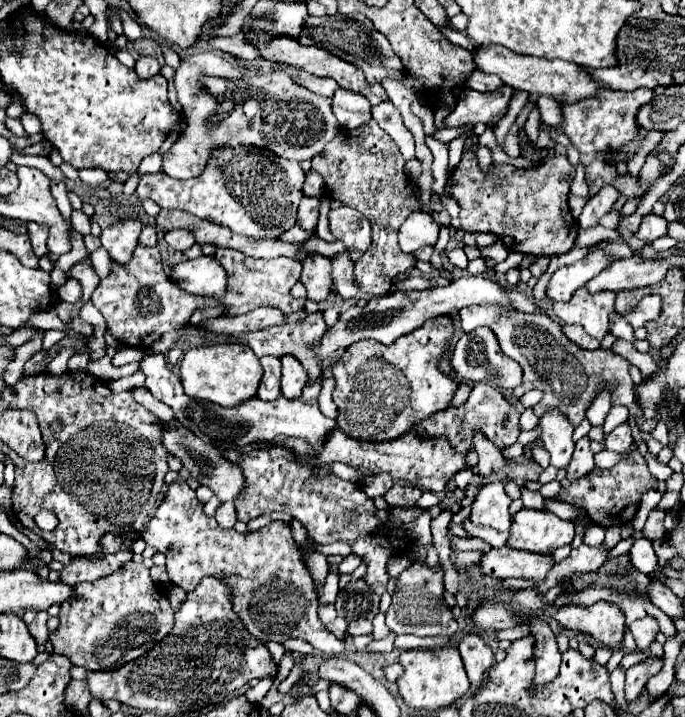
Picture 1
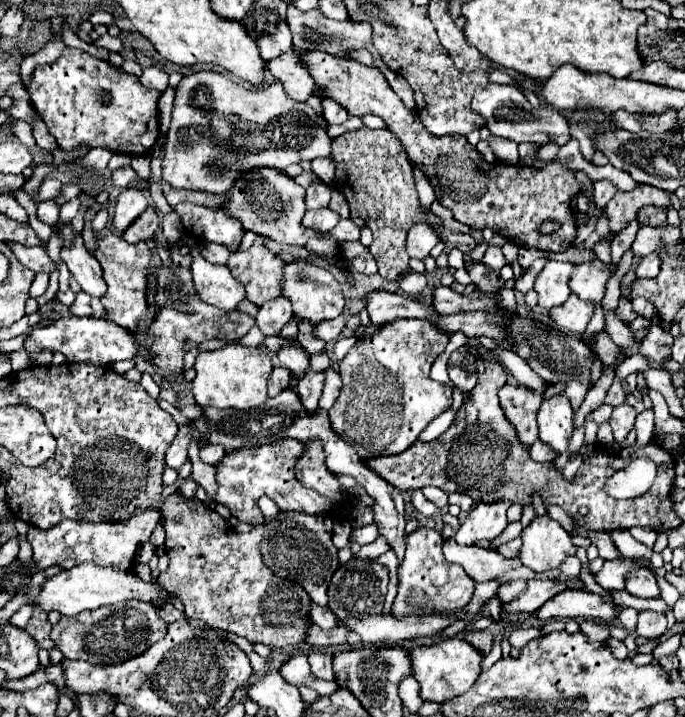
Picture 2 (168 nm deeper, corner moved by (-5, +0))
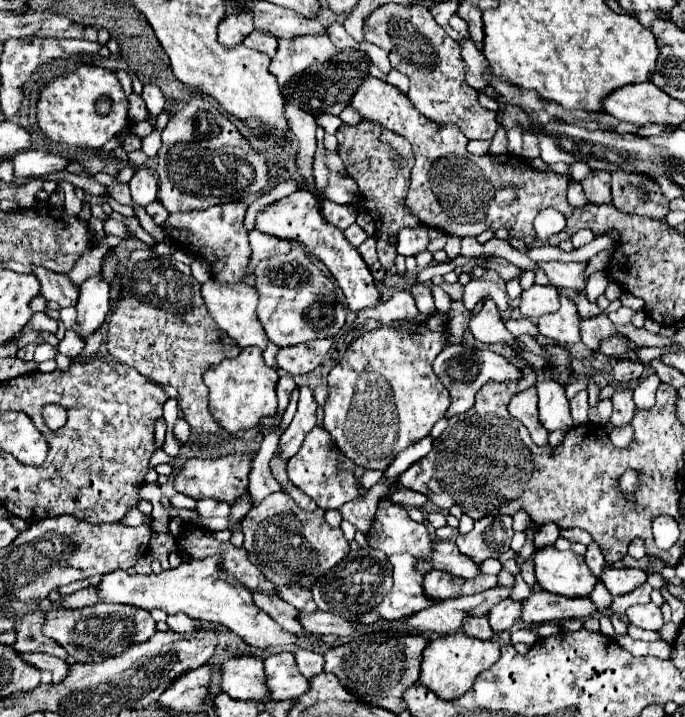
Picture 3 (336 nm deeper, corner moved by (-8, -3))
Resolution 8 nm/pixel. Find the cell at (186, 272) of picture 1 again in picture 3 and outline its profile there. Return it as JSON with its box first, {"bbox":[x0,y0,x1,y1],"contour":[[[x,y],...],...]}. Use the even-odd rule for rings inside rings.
{"bbox":[201,277,267,349],"contour":[[[211,277],[207,283],[201,285],[201,295],[203,295],[207,309],[209,309],[211,317],[215,319],[215,323],[229,337],[233,337],[239,347],[255,345],[259,349],[265,349],[267,335],[265,335],[265,329],[261,327],[261,321],[257,319],[257,313],[255,313],[257,291],[253,287],[249,287],[247,283],[219,283],[217,279]]]}

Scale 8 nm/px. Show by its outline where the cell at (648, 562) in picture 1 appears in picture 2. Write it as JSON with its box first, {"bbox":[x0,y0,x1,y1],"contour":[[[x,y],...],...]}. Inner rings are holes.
{"bbox":[594,560,642,590],"contour":[[[604,560],[604,566],[598,574],[594,574],[594,580],[606,590],[622,590],[622,576],[626,570],[640,566],[642,564],[636,560]]]}

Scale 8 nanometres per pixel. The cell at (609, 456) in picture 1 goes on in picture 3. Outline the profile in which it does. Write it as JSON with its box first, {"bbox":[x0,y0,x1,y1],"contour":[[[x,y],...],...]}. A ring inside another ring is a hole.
{"bbox":[633,375,661,409],"contour":[[[649,375],[637,385],[637,389],[633,391],[633,399],[639,409],[651,409],[655,405],[655,393],[657,393],[659,383],[661,381],[657,375]]]}

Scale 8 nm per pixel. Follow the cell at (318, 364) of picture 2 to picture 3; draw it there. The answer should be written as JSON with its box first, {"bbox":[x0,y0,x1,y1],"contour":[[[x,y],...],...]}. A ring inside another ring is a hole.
{"bbox":[248,387,299,506],"contour":[[[297,387],[291,394],[289,405],[279,427],[264,436],[260,450],[253,458],[248,490],[253,497],[254,506],[271,493],[281,490],[278,481],[272,476],[269,462],[278,447],[281,434],[287,429],[296,413],[299,394],[299,387]]]}

